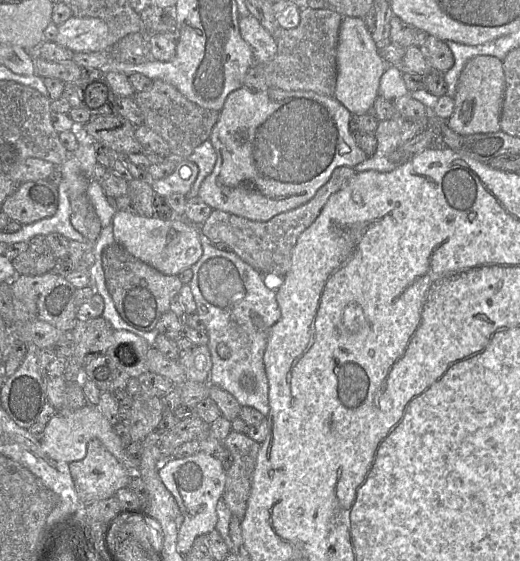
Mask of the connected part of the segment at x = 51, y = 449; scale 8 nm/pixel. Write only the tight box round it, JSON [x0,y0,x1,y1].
[41,404,138,472]

